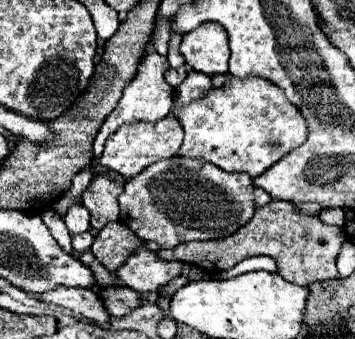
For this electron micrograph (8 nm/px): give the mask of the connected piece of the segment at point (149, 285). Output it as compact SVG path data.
M142 244L138 250L134 250L124 266L116 270L118 280L122 280L124 286L136 290L138 294L150 294L158 292L164 284L180 276L182 262L166 262L156 256L156 252L148 250L146 244Z

